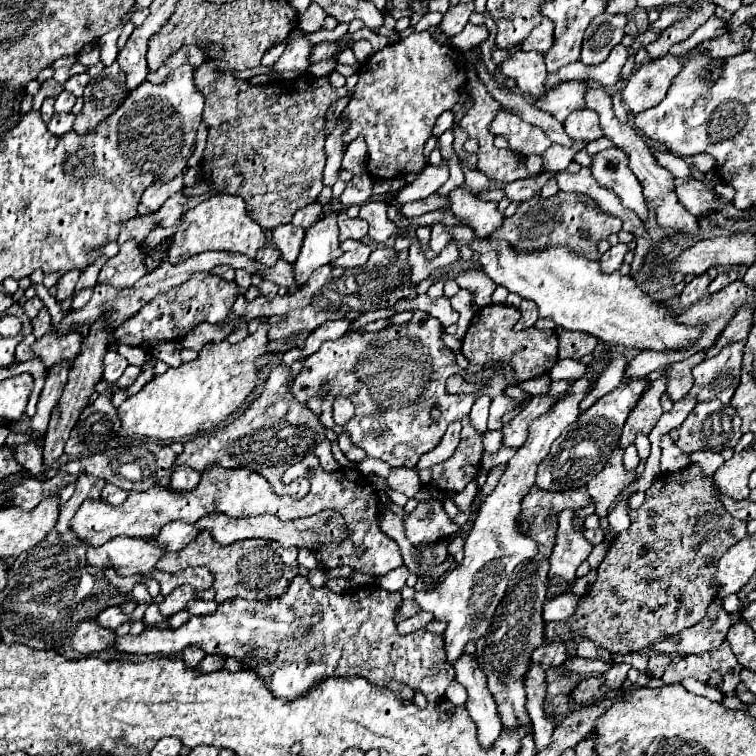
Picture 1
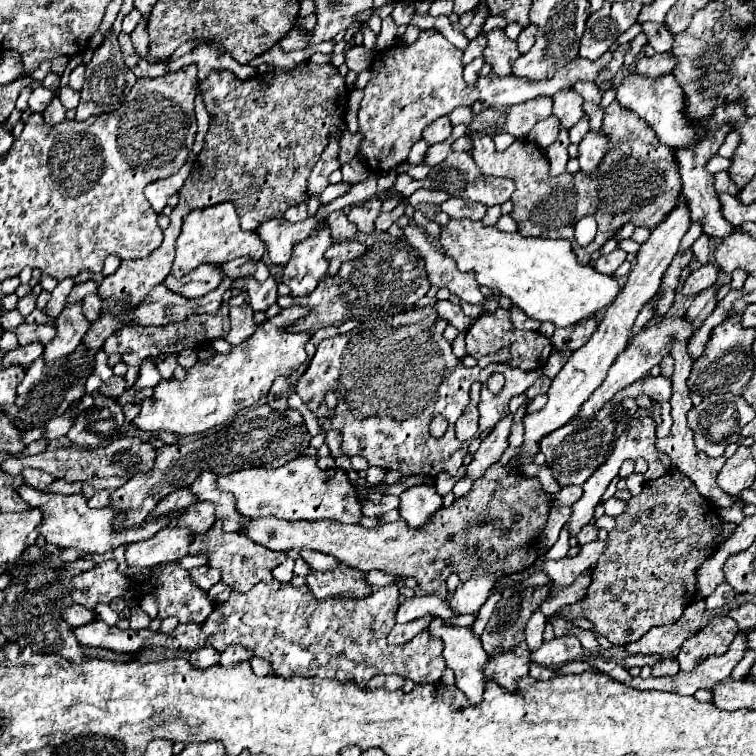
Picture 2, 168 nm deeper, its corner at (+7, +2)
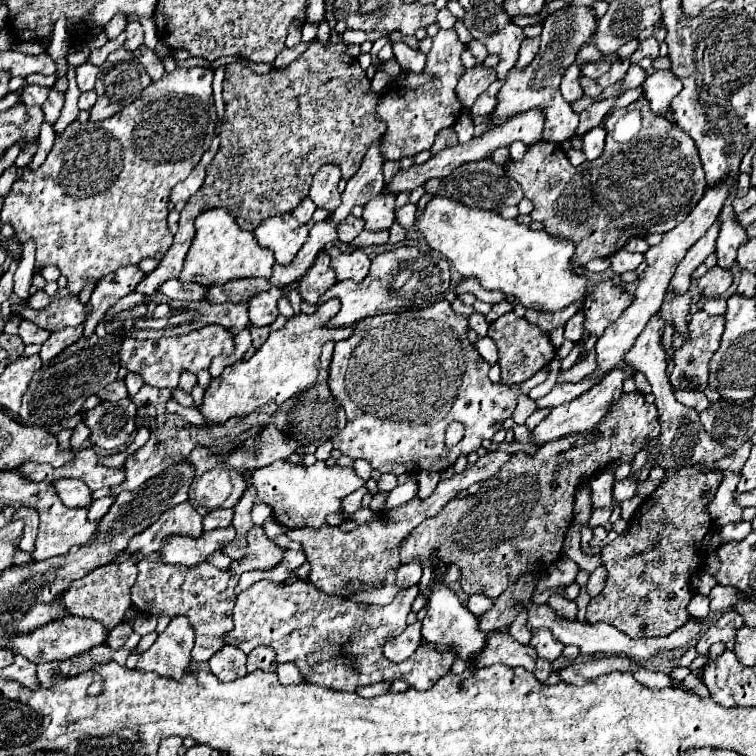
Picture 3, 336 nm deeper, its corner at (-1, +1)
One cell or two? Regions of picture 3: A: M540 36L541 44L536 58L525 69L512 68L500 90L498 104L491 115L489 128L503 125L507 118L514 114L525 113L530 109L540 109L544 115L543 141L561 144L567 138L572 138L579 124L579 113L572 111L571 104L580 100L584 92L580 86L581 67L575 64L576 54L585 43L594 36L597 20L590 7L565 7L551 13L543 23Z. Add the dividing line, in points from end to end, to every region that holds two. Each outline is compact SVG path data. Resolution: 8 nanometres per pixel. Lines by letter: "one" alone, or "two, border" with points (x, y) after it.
A: two, border (574, 64), (561, 75), (558, 89), (560, 94), (571, 103)

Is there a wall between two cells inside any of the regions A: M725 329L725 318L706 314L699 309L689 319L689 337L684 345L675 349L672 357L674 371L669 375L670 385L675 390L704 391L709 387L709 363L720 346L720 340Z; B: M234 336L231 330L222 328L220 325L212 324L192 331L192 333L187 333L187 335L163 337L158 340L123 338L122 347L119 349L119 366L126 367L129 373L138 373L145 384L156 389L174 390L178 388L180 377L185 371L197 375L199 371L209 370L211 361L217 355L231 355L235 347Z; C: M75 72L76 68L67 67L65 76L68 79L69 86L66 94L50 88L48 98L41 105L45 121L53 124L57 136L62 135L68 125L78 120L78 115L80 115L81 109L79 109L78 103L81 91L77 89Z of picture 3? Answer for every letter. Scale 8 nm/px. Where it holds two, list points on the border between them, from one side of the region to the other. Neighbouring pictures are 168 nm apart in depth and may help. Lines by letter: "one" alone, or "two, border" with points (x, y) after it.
A: one
B: one
C: two, border (65, 94), (61, 111), (52, 123)

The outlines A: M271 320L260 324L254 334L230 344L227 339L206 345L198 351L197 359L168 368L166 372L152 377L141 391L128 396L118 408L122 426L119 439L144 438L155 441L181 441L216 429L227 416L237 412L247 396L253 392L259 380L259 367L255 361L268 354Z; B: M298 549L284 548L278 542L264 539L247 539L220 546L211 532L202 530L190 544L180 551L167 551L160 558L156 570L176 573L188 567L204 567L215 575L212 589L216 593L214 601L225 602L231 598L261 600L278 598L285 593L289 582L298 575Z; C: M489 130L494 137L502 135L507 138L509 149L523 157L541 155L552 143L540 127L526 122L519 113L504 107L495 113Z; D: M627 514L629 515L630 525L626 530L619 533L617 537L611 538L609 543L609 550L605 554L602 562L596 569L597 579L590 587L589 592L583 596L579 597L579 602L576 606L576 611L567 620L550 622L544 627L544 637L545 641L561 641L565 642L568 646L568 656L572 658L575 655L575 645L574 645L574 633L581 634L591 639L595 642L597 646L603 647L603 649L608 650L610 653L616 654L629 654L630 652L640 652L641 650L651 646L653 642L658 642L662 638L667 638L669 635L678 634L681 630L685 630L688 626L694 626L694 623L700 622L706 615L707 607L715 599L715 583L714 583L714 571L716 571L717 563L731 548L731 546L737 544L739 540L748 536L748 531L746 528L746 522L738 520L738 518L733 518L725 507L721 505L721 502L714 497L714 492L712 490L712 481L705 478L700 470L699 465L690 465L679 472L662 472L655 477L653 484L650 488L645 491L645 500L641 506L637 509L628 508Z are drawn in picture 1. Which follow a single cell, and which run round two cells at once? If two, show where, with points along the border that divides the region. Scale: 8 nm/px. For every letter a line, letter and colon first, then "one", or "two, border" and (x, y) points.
A: one
B: one
C: one
D: one

